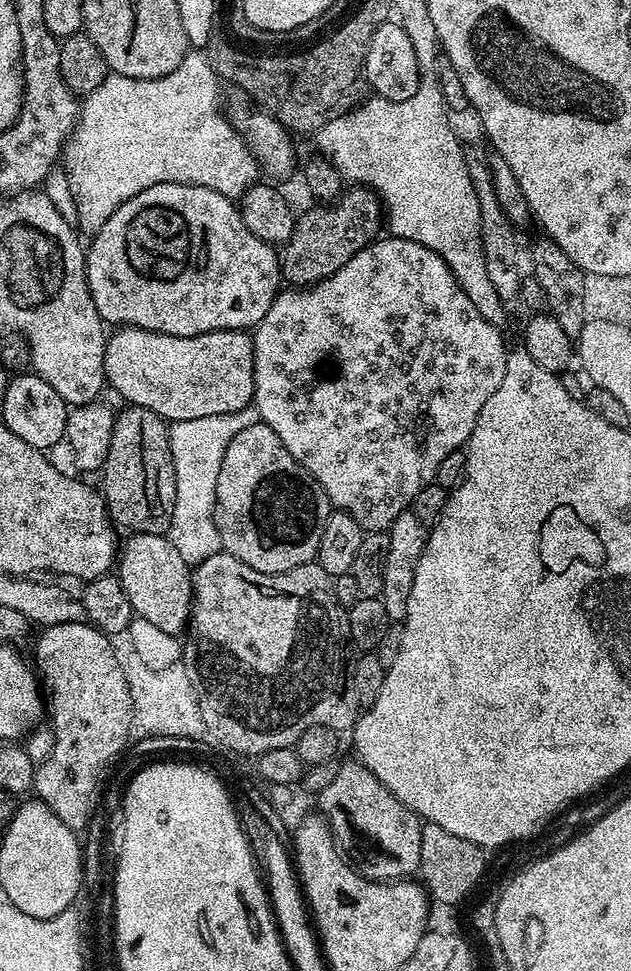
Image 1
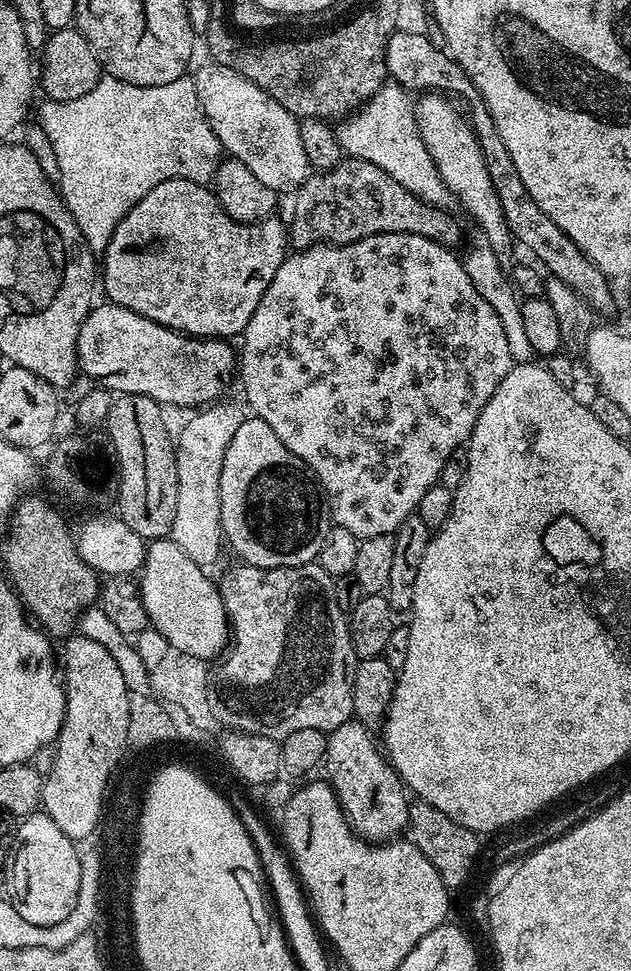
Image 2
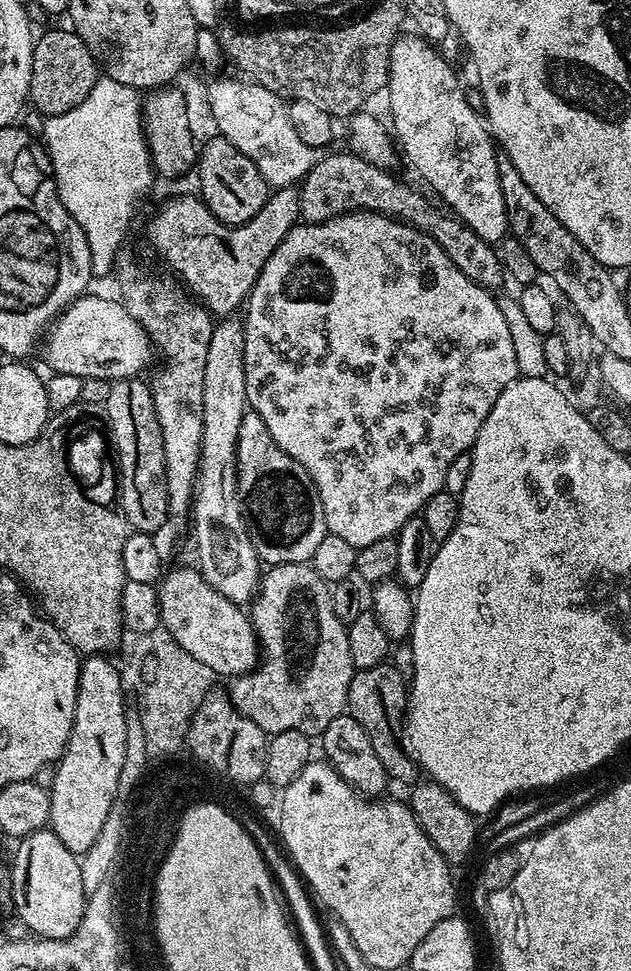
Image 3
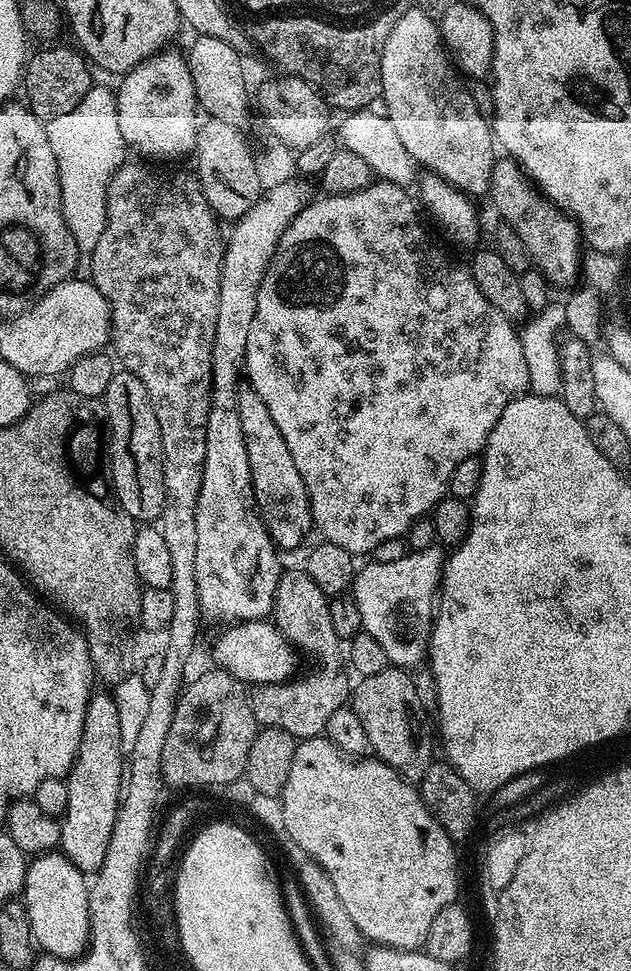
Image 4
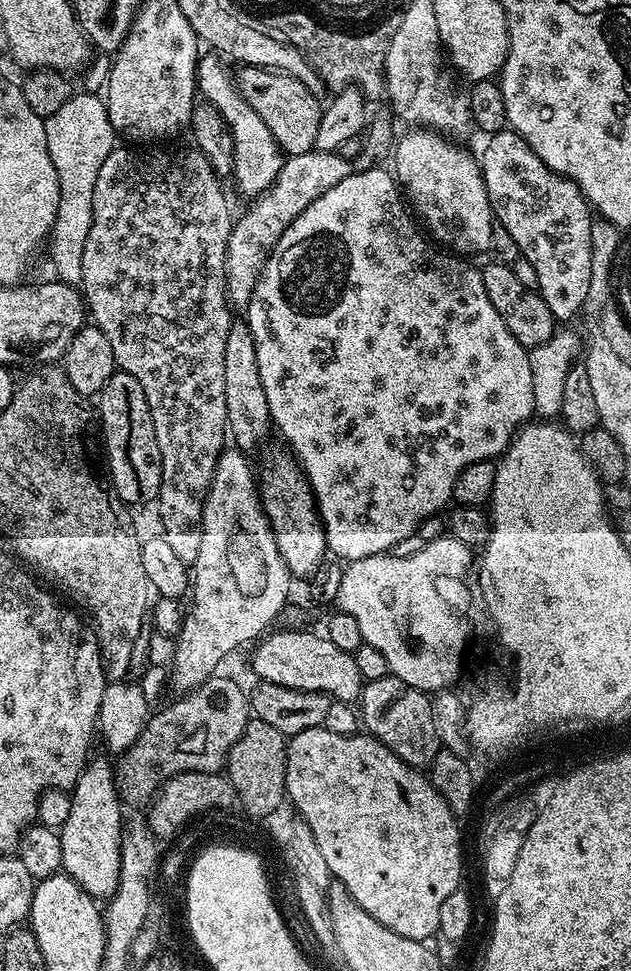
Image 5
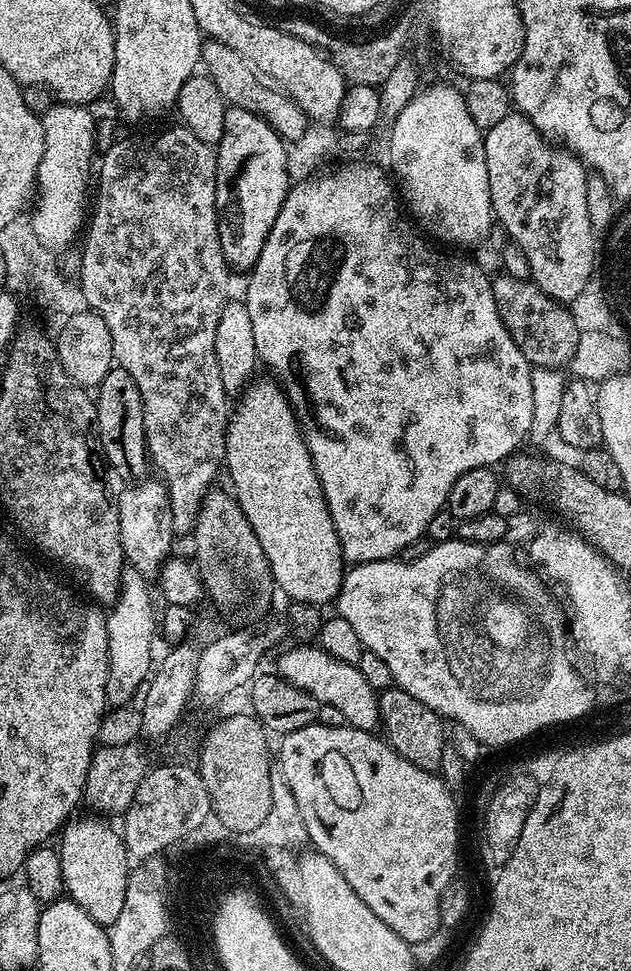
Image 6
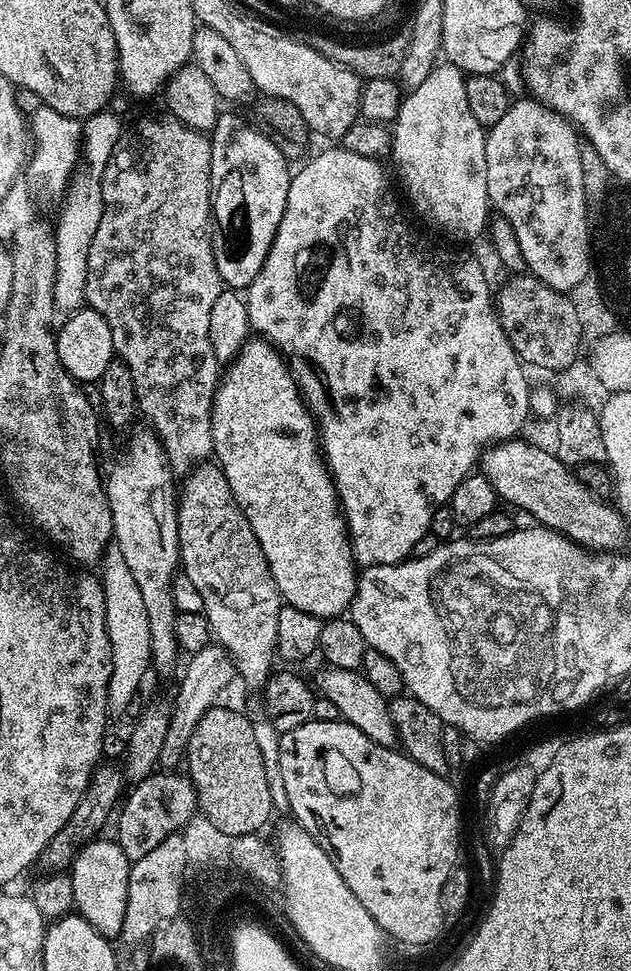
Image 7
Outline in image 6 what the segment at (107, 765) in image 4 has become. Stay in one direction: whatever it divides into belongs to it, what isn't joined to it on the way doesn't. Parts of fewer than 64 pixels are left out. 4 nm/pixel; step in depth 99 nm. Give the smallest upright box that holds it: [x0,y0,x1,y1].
[58,814,130,926]

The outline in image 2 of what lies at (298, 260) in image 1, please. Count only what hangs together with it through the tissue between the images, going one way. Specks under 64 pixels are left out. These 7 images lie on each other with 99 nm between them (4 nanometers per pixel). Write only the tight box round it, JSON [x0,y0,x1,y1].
[287,160,460,250]

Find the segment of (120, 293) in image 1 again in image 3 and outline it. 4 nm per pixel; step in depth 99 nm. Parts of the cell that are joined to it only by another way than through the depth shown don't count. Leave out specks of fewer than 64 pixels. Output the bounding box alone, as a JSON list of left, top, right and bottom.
[148,186,301,318]

